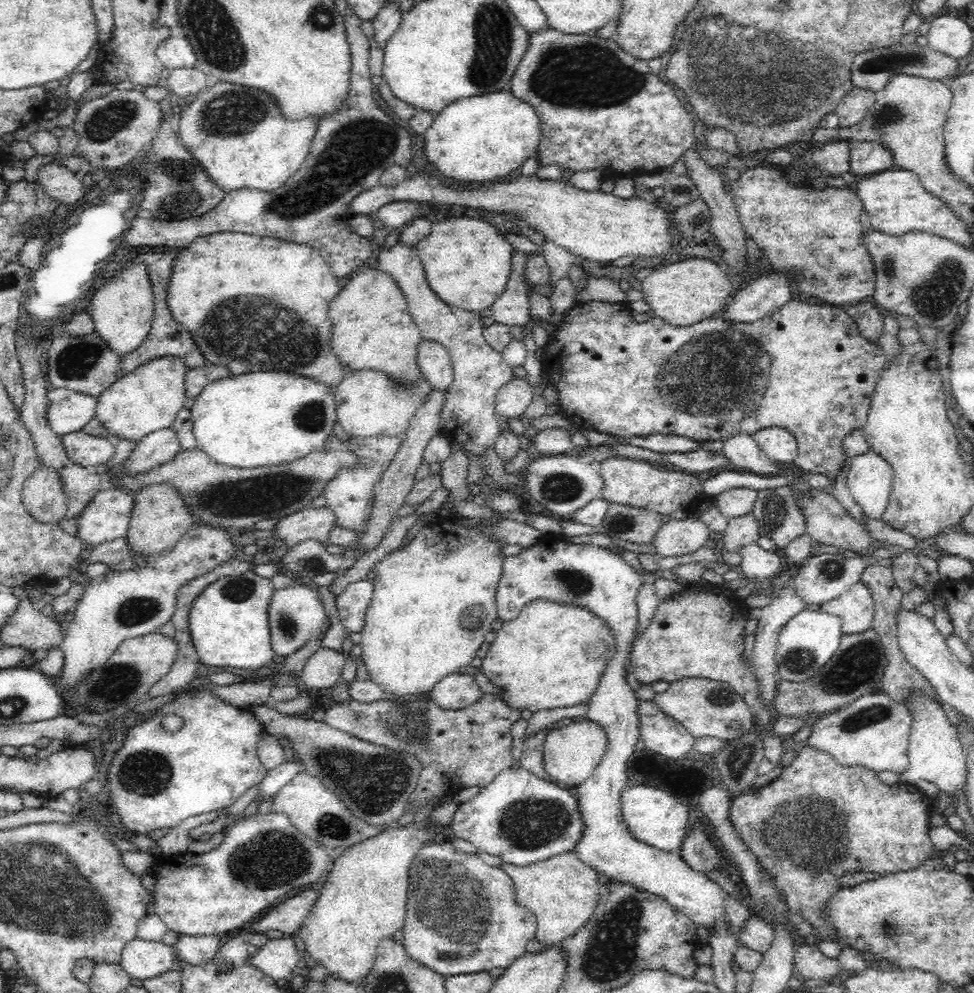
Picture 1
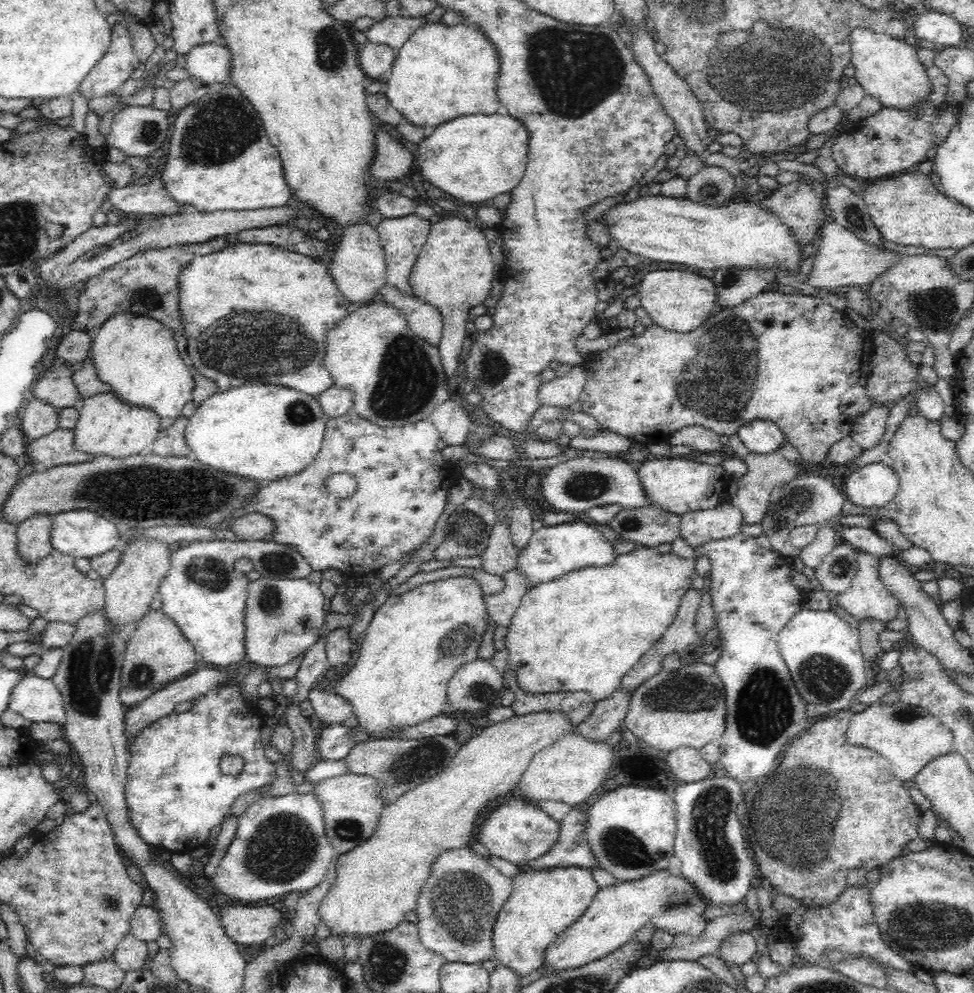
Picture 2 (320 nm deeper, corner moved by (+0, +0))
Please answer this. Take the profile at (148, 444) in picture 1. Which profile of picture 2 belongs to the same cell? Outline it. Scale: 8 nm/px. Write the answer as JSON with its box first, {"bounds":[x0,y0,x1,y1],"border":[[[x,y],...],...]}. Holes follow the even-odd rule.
{"bounds":[89,314,196,418],"border":[[[115,314],[103,323],[102,328],[93,334],[91,344],[92,356],[89,365],[96,369],[96,377],[109,385],[110,392],[117,394],[122,402],[128,405],[152,409],[160,418],[176,418],[182,416],[184,404],[191,402],[196,383],[194,375],[184,359],[182,359],[174,335],[157,320],[133,314]]]}

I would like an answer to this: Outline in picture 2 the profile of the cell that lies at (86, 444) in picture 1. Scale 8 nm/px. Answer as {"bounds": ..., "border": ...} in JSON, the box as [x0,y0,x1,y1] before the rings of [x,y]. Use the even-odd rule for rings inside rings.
{"bounds":[25,429,93,470],"border":[[[56,429],[26,445],[25,454],[30,461],[30,467],[44,470],[55,466],[90,462],[93,456],[74,448],[73,438],[73,430]]]}

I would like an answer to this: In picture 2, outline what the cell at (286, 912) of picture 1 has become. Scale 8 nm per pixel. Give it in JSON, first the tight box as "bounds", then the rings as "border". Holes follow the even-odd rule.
{"bounds":[220,905,287,946],"border":[[[272,905],[221,906],[220,922],[226,935],[239,946],[263,945],[274,930],[283,925],[287,914]]]}

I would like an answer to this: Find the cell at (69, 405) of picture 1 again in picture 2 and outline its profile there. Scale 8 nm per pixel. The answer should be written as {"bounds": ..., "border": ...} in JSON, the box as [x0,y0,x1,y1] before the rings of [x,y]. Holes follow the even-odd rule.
{"bounds":[20,397,58,445],"border":[[[28,397],[20,415],[20,431],[27,445],[58,429],[58,409],[40,400]]]}

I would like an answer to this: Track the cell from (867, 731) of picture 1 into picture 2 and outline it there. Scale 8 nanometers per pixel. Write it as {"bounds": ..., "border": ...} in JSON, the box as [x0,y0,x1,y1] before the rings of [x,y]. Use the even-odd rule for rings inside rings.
{"bounds":[846,701,955,782],"border":[[[898,701],[895,704],[871,704],[864,711],[851,716],[846,734],[852,746],[862,746],[878,752],[894,771],[900,782],[913,780],[924,766],[935,758],[955,752],[952,731],[925,708]]]}

